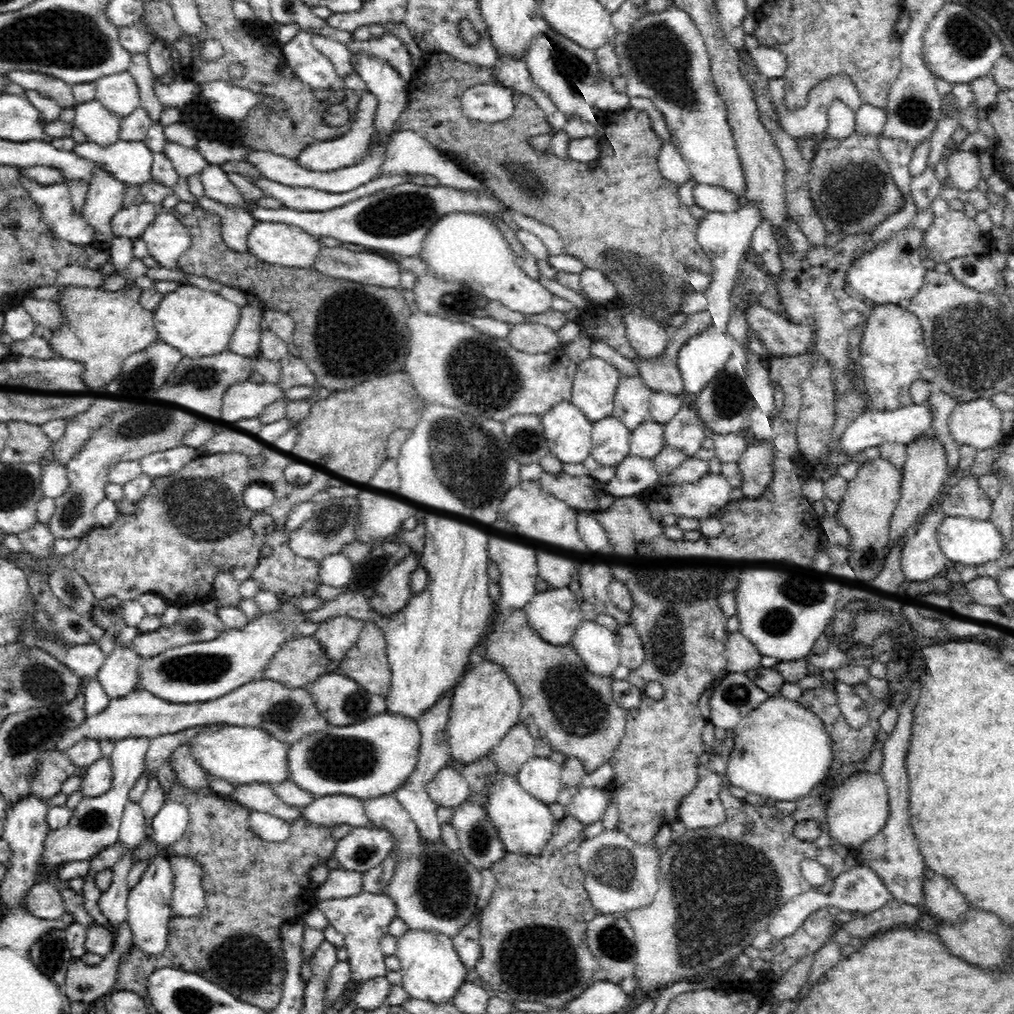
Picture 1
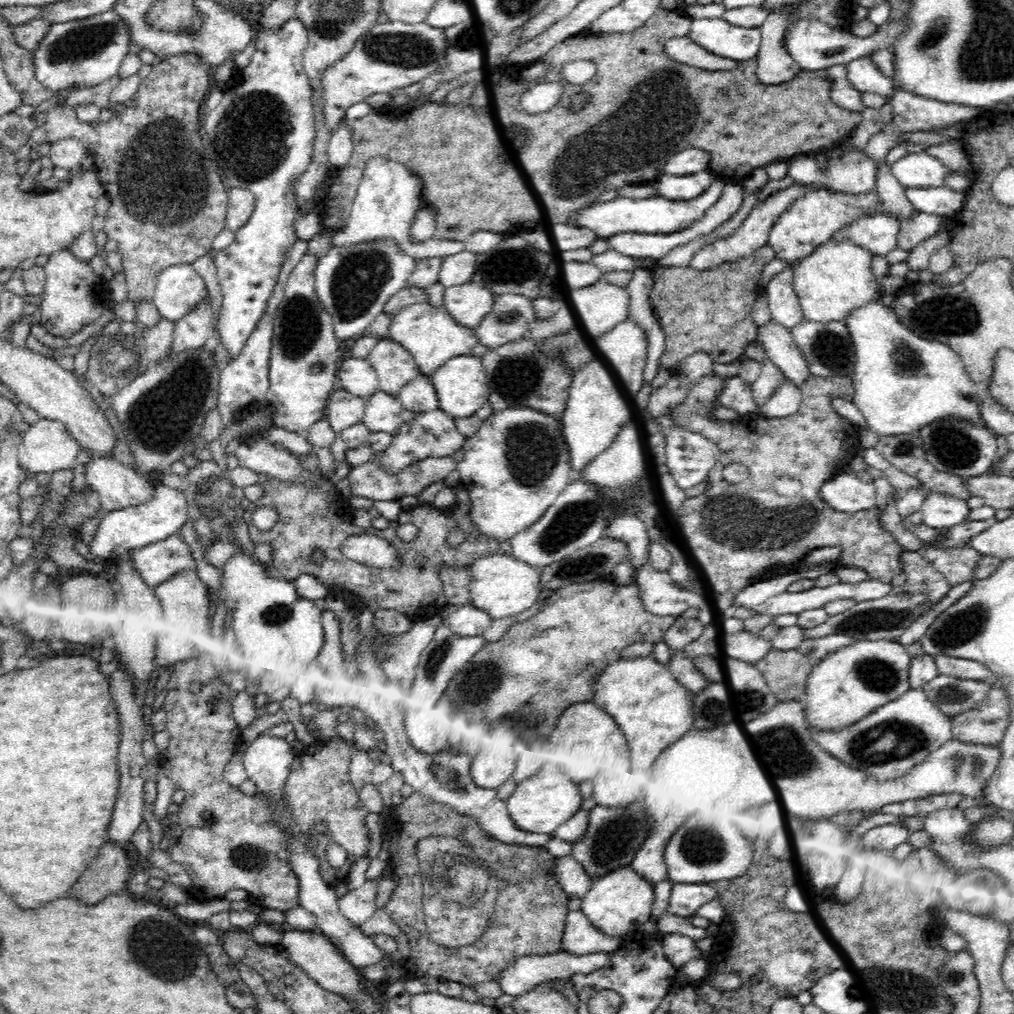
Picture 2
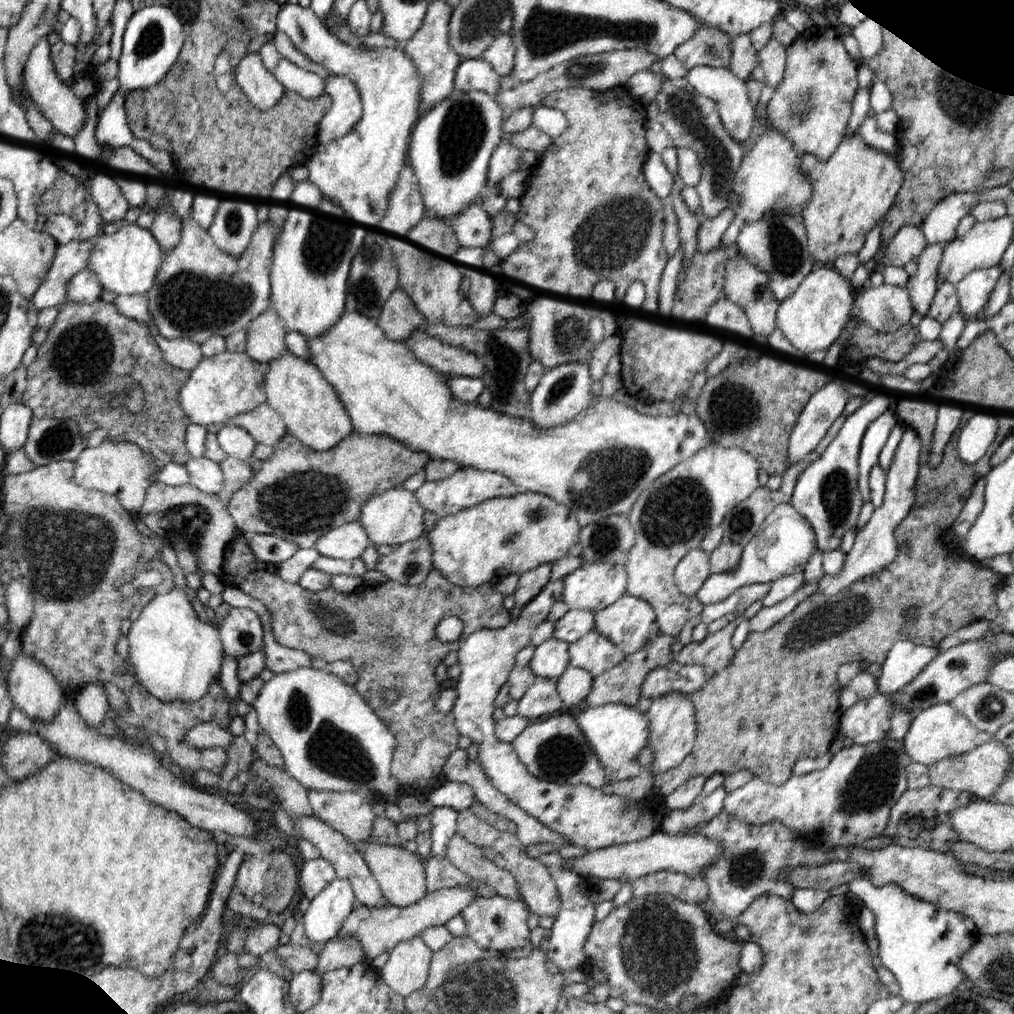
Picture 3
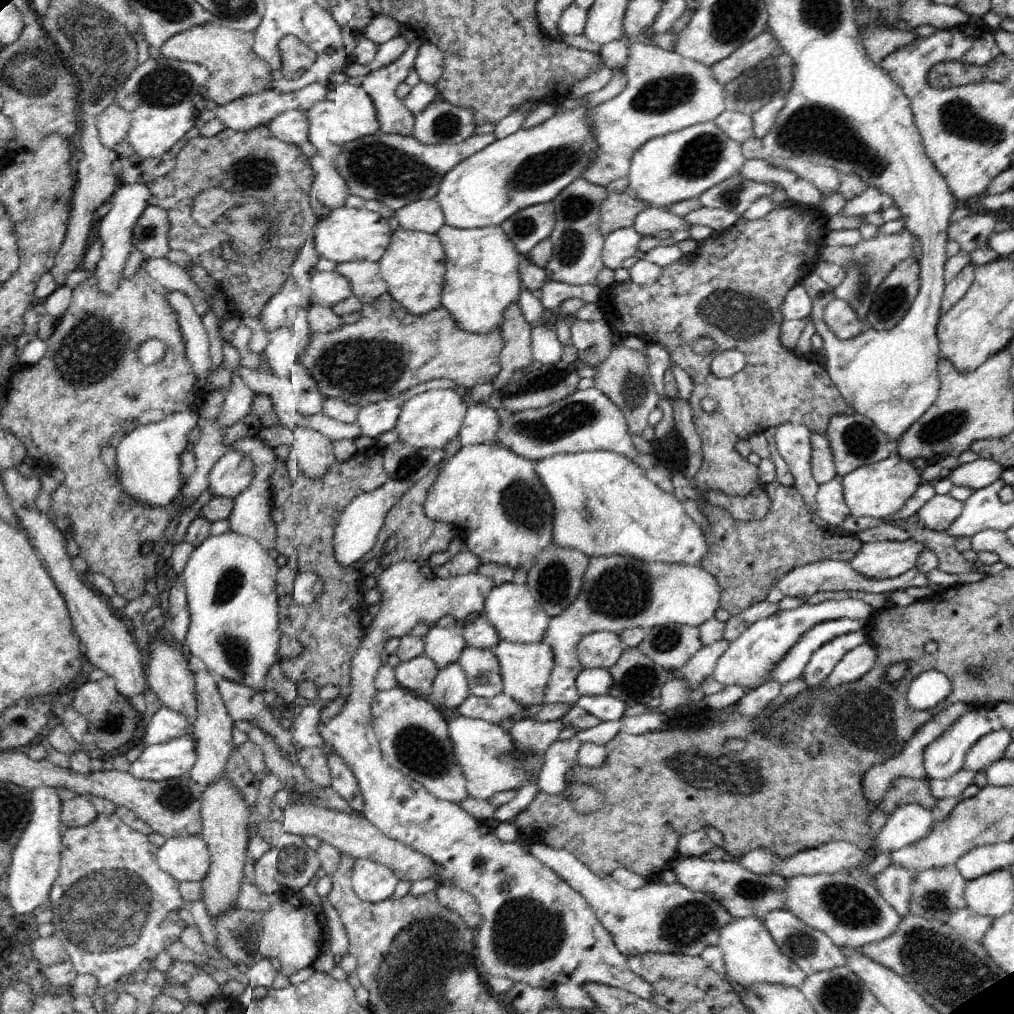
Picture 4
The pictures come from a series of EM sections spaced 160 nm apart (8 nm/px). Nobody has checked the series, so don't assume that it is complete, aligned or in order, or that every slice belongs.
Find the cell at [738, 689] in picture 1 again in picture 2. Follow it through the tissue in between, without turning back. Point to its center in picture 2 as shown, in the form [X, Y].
[444, 777]

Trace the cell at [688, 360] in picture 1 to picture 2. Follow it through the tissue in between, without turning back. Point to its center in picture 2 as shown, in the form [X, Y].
[351, 283]

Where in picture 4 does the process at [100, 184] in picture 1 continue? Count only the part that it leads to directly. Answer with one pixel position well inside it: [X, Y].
[977, 474]

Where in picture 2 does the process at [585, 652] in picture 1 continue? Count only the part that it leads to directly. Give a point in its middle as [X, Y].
[467, 622]

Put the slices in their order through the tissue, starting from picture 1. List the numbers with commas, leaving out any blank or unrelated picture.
1, 3, 4, 2

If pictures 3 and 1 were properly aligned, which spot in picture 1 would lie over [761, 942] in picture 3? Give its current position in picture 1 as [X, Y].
[819, 88]

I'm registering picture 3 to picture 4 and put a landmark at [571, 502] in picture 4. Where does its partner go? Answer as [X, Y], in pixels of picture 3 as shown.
[590, 478]

